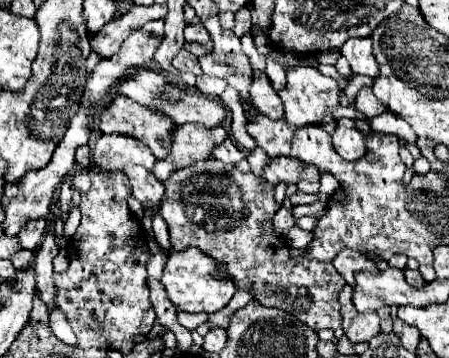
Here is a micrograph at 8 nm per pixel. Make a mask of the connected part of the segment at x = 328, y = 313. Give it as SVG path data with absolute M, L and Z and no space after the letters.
M209 160L177 170L177 174L165 182L165 188L169 194L165 194L165 202L161 202L161 216L169 226L173 252L185 250L187 246L203 250L227 264L237 288L249 288L259 302L293 314L303 324L313 326L313 330L337 330L341 326L337 296L345 280L333 264L325 266L325 262L289 256L289 245L271 226L273 214L279 208L273 200L271 184L263 190L253 172L243 174L235 166Z

